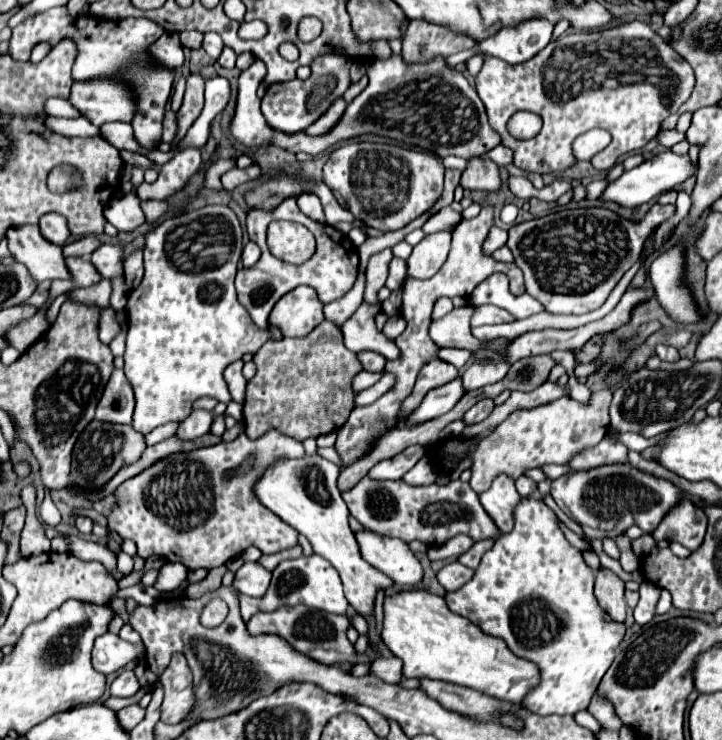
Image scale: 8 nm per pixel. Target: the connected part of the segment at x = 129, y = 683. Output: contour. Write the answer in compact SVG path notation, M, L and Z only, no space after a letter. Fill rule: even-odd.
M123 668L123 672L119 672L119 676L109 686L111 696L123 696L123 698L133 696L137 690L139 690L139 680L137 680L135 672L127 670L127 668Z

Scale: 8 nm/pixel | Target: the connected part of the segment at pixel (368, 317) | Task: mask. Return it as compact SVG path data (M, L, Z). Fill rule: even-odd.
M367 302L359 306L359 310L341 326L345 346L355 354L363 350L371 350L393 360L399 356L399 348L395 346L393 340L389 340L387 336L383 336L383 332L375 328L377 312L379 308Z

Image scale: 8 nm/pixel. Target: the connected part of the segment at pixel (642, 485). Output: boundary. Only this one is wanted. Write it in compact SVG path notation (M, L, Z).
M613 464L601 466L597 470L587 472L571 472L565 474L551 484L551 496L557 506L575 520L589 538L603 538L625 532L629 526L637 524L643 532L651 534L661 518L677 504L681 498L681 488L671 482L645 474L631 464Z

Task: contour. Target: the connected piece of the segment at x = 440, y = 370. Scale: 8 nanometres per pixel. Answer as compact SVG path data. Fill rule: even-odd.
M439 358L431 360L429 364L425 364L423 370L419 372L419 378L417 378L417 384L415 384L411 396L403 402L403 408L401 408L401 414L399 414L399 422L421 404L423 396L429 390L433 390L437 386L443 386L443 384L451 382L453 378L457 378L457 368L453 364L449 364L445 360L439 360Z

